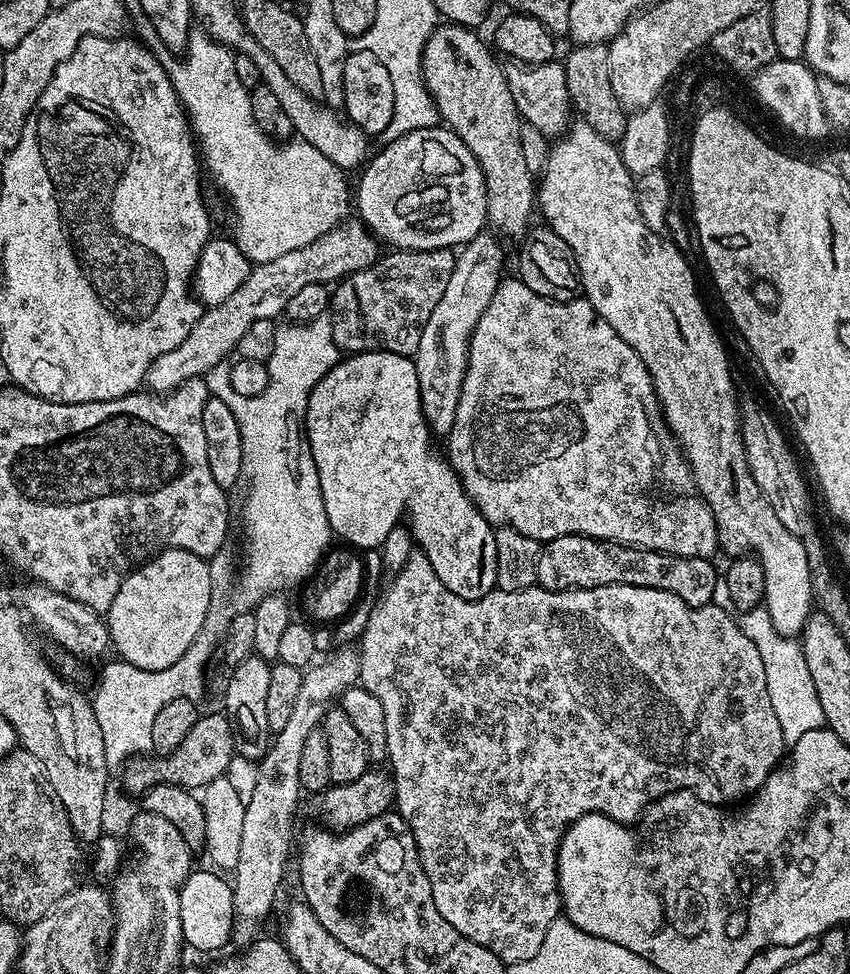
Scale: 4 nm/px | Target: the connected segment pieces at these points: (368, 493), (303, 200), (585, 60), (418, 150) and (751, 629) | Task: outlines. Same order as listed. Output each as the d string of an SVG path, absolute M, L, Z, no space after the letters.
M353 352L345 355L336 363L329 372L314 386L314 390L308 399L306 406L306 418L304 419L304 431L308 433L308 445L310 454L314 454L314 466L318 470L318 482L322 490L322 502L326 506L326 518L330 522L333 533L340 536L345 545L353 549L360 548L379 549L384 543L384 539L396 525L401 523L400 515L408 508L411 533L419 551L423 552L425 558L430 562L434 574L458 598L467 600L481 600L486 594L490 594L496 588L496 533L493 525L489 524L487 518L474 506L472 499L466 494L458 474L452 469L443 455L440 456L432 449L434 435L423 416L422 402L419 400L419 386L415 362L411 356L394 354L393 352Z
M196 26L191 29L182 57L184 61L180 69L171 73L172 84L176 87L188 123L198 139L199 149L206 161L207 175L209 172L216 179L217 186L224 188L232 203L232 212L236 215L234 239L241 249L254 250L254 228L268 226L268 220L304 220L310 228L322 230L322 234L344 223L350 212L350 184L348 188L344 181L345 169L334 166L330 158L314 150L310 142L299 138L277 142L260 129L250 110L249 89L238 82L238 73L234 71L233 49L215 40L203 27Z
M577 44L571 49L573 52L568 57L563 57L562 63L566 70L566 86L568 87L568 98L575 115L586 121L602 138L618 142L624 136L628 125L625 105L617 100L614 90L610 86L610 62L608 61L608 44Z
M447 126L410 130L410 134L399 134L395 139L367 161L366 167L359 173L360 185L354 188L354 208L360 211L357 212L359 219L367 228L383 243L385 240L392 244L388 246L405 252L455 249L483 233L488 224L486 182L482 166L478 166L478 158L470 146L466 146L466 142L462 142L462 138L458 138L458 134Z
M749 608L741 616L744 617L739 617L739 626L746 638L758 646L762 666L766 666L766 690L770 690L770 706L774 706L774 714L778 714L778 726L782 726L784 743L794 745L802 734L825 727L822 702L818 702L818 690L814 690L814 682L810 679L804 651L793 637L778 634L767 608Z

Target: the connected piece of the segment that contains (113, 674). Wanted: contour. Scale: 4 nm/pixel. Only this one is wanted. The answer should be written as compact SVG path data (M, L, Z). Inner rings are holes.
M217 599L213 608L206 614L206 622L202 626L198 638L194 638L194 642L190 642L190 650L186 650L186 654L182 654L182 658L178 658L178 662L174 662L174 666L166 666L166 670L144 672L119 658L112 658L112 661L101 670L100 681L96 684L96 696L93 695L91 701L94 714L98 718L98 727L102 729L102 742L106 746L106 762L109 769L119 769L127 764L131 757L153 751L152 727L154 726L154 718L158 715L158 710L162 710L162 706L166 706L166 702L174 702L174 698L186 698L194 701L201 699L200 695L204 692L204 667L207 666L208 659L211 658L215 650L217 653L222 633L228 627L228 622L233 615L233 609L228 609L227 602Z

